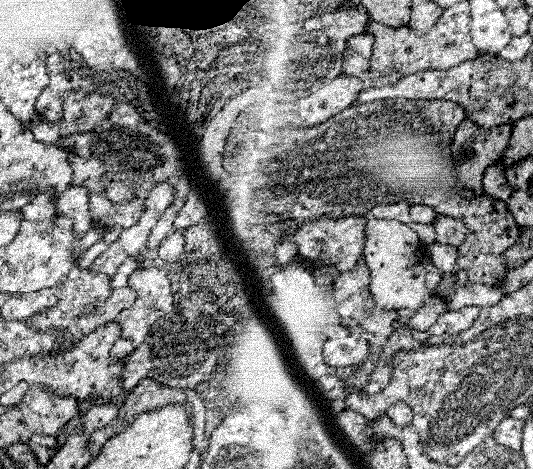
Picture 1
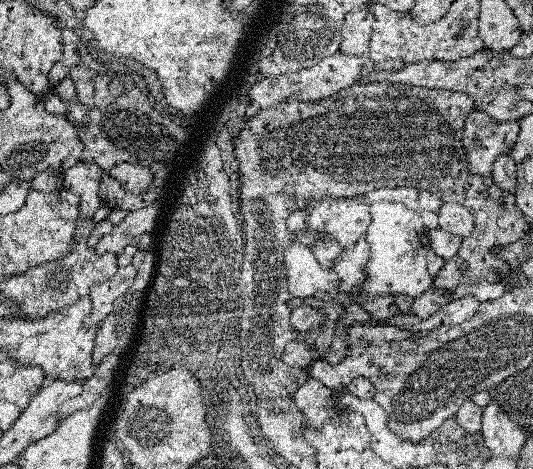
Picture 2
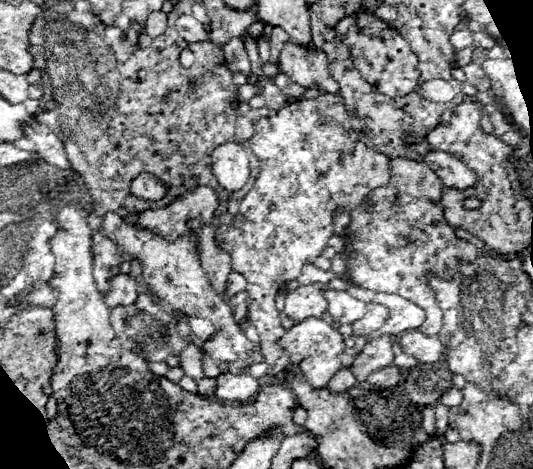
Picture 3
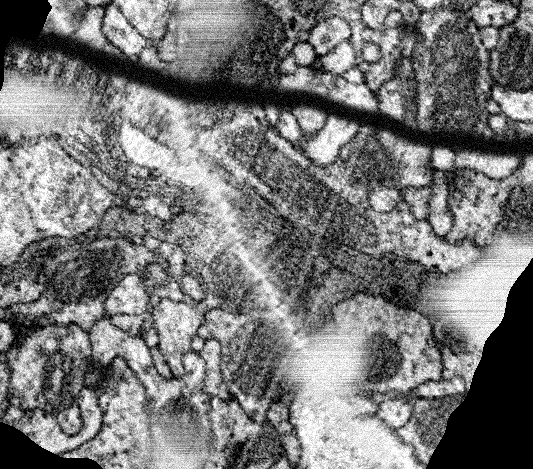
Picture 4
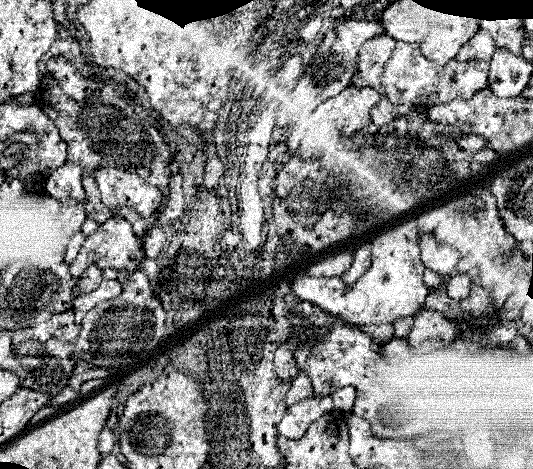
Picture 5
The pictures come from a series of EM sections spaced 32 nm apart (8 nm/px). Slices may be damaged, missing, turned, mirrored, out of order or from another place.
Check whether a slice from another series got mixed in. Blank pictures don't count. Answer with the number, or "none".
3

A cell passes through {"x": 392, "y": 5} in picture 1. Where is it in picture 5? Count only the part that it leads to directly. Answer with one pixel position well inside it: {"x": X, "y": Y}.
{"x": 405, "y": 21}

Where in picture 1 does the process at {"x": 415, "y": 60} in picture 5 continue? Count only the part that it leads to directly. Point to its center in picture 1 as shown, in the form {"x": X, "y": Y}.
{"x": 448, "y": 44}

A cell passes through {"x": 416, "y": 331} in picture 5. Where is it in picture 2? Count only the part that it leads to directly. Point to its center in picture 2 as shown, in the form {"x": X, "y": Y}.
{"x": 424, "y": 307}

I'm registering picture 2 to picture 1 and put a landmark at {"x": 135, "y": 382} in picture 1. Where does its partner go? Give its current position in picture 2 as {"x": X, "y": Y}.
{"x": 101, "y": 357}

